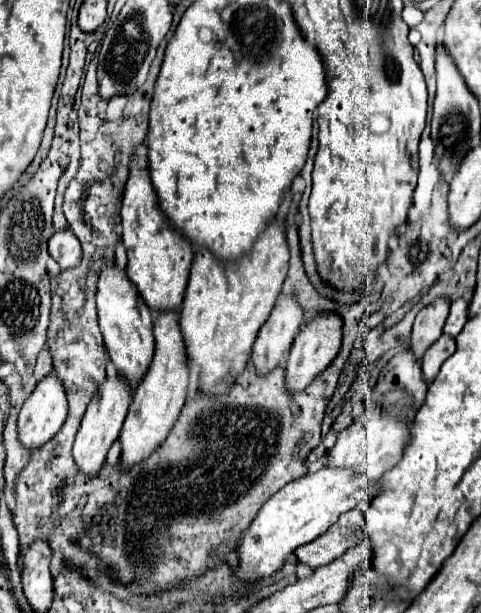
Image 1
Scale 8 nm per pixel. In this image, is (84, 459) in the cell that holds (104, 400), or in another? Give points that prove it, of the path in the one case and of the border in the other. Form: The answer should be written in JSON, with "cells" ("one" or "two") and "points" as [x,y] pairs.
{"cells":"one","points":[[93,447]]}

